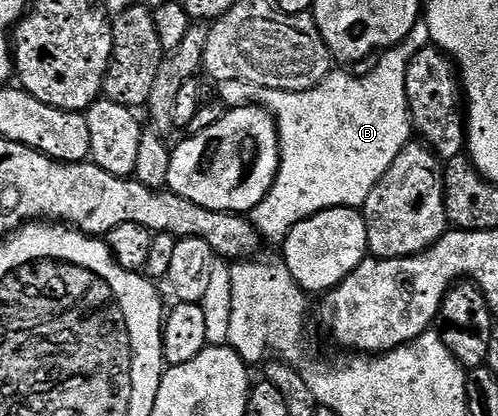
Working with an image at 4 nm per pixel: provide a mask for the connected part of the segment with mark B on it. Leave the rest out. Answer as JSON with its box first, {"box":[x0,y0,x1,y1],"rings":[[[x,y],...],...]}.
{"box":[238,48,413,239],"rings":[[[403,48],[382,51],[379,63],[364,78],[332,73],[319,86],[305,92],[270,90],[264,86],[238,87],[244,103],[258,104],[268,111],[279,128],[279,171],[271,190],[250,211],[249,221],[264,239],[286,239],[298,222],[320,214],[322,210],[359,208],[385,172],[404,153],[407,137],[413,134],[413,122],[407,104],[407,66],[409,55]]]}

